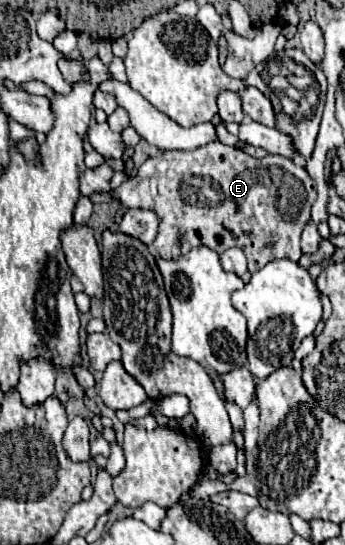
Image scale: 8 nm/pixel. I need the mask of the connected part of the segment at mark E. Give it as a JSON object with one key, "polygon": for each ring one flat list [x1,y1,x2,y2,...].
{"polygon":[[214,141,194,151,162,151,160,155,146,159,138,173,114,191,114,199,122,201,126,207,152,209,158,215,158,235,152,243,156,257,178,259,178,255,200,245,206,245,216,253,238,247,248,257,248,271,256,273,274,259,300,259,300,235,302,227,310,221,308,215,316,201,316,183,302,163,294,163,280,155,256,159,242,149]]}

